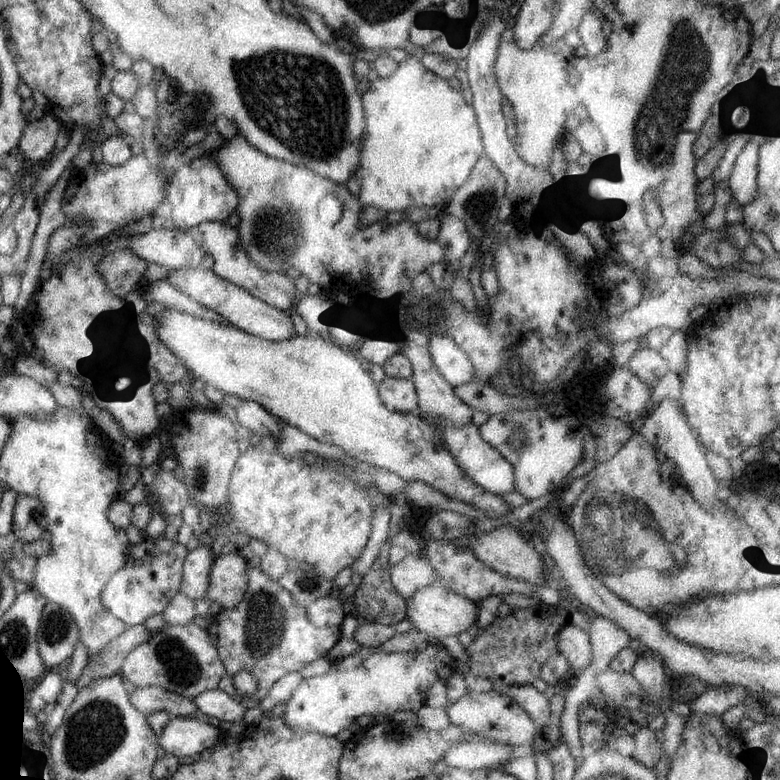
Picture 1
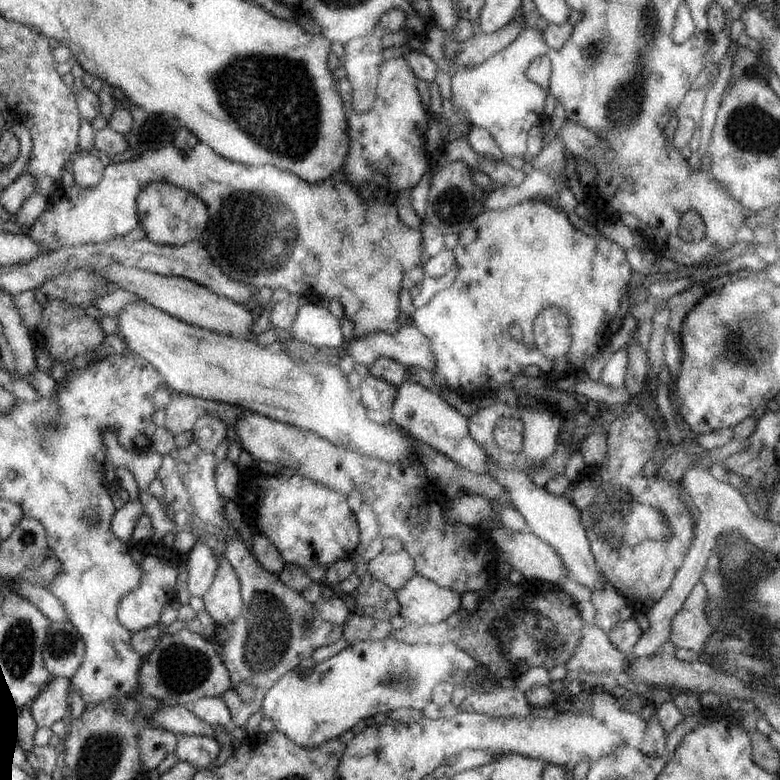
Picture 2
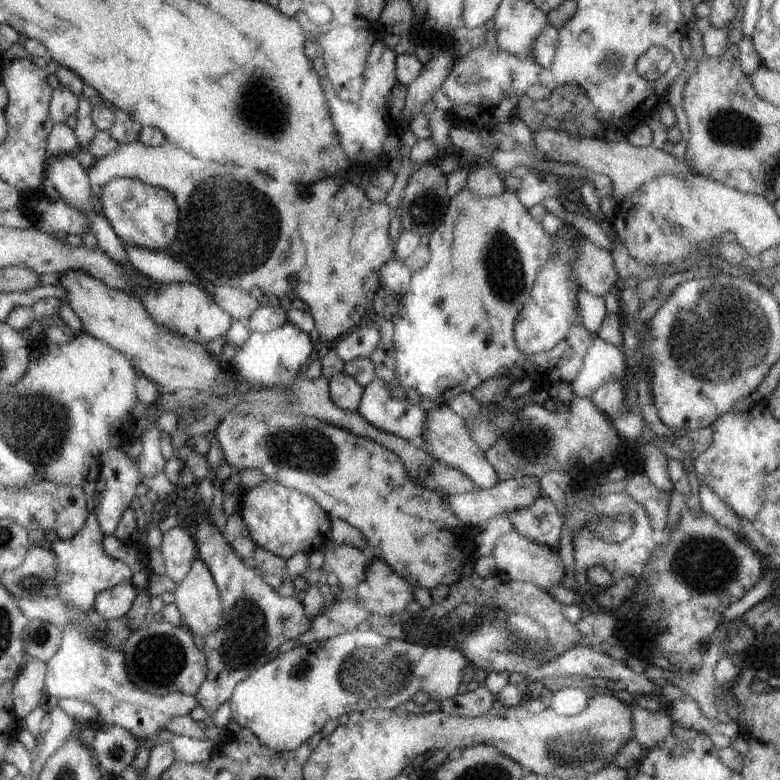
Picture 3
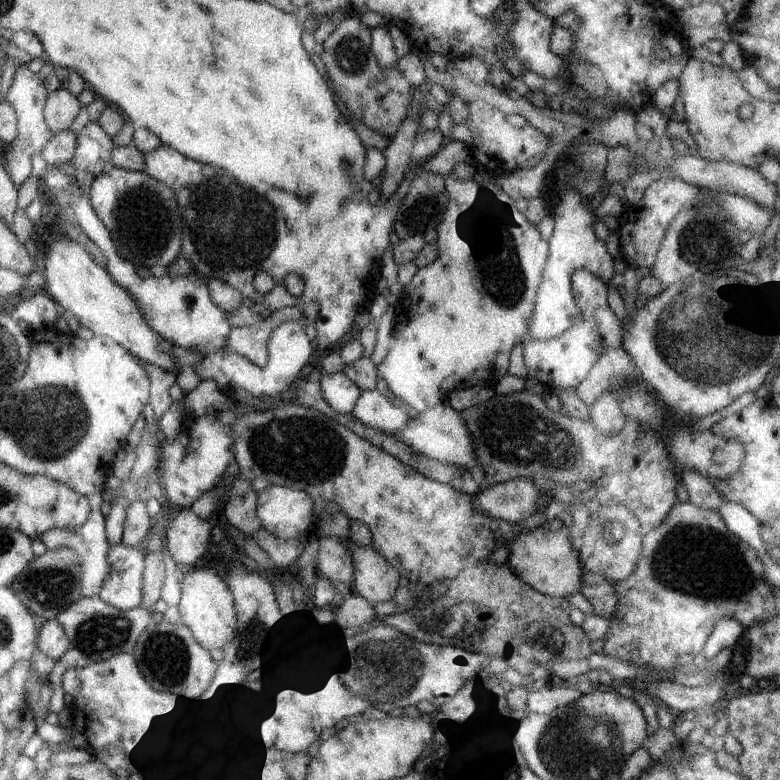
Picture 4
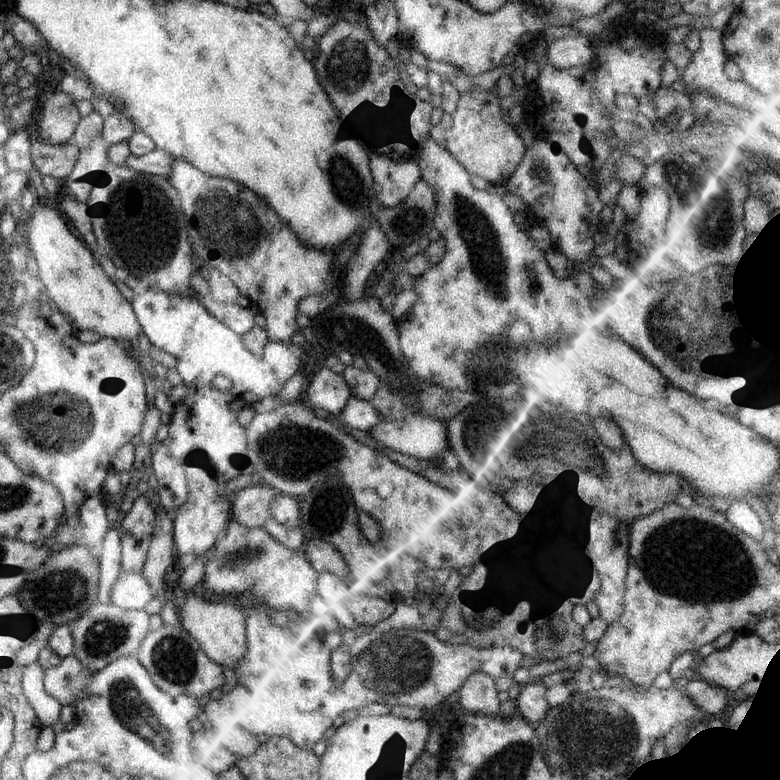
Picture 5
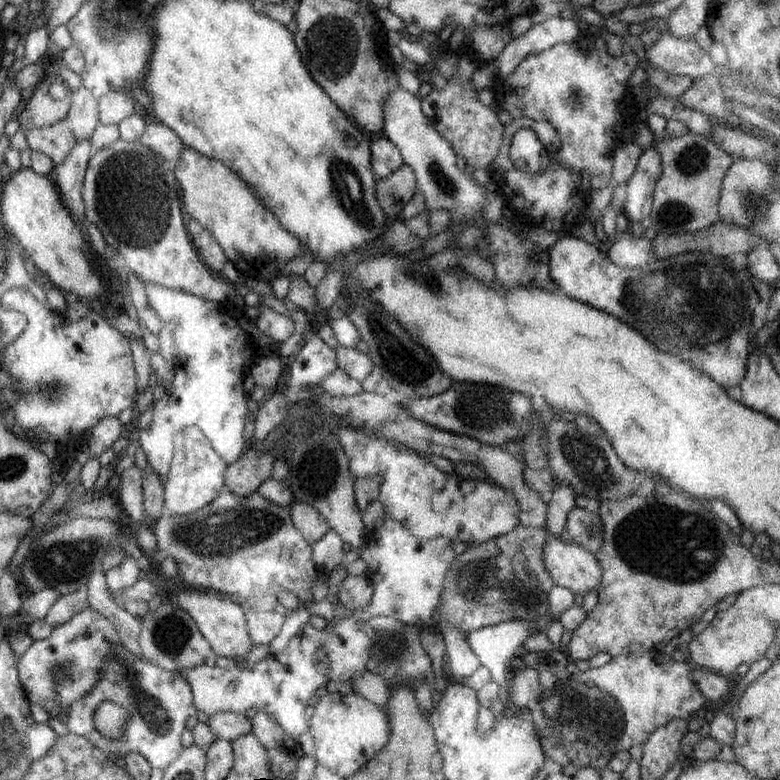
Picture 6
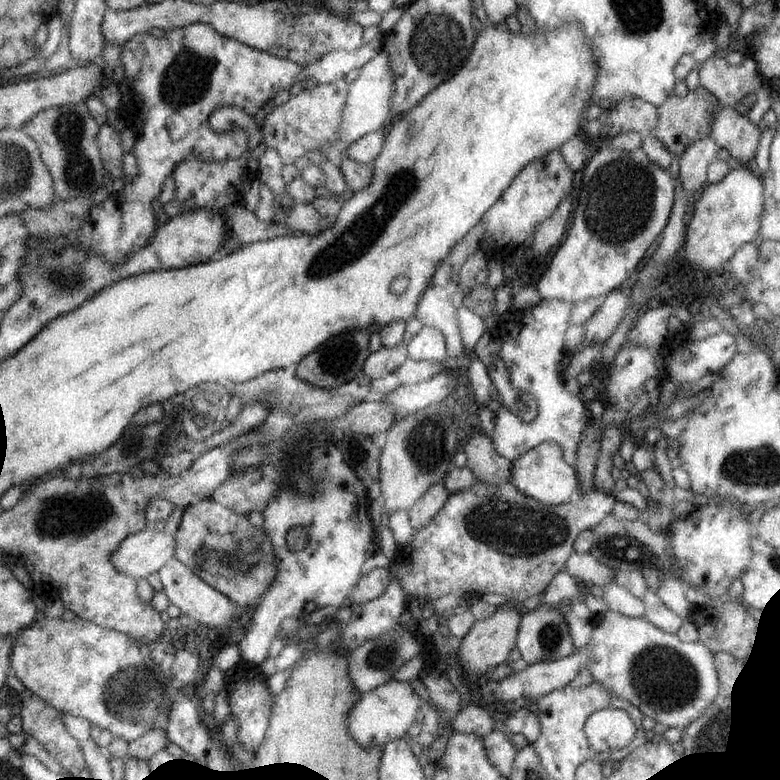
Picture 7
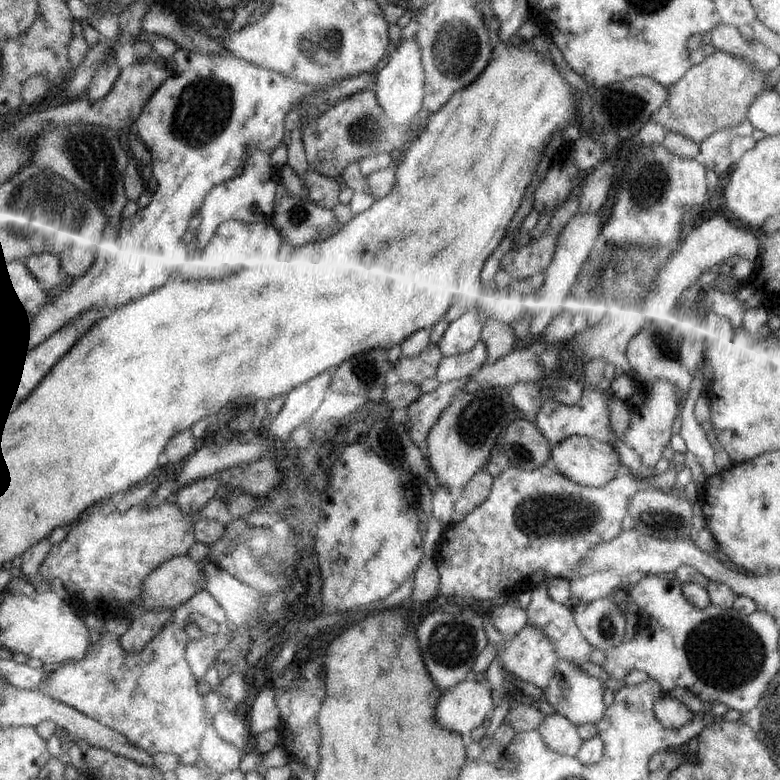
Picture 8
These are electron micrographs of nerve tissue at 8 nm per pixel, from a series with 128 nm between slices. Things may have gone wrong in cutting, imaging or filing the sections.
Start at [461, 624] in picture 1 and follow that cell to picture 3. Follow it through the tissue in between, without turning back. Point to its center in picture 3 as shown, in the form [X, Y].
[382, 591]

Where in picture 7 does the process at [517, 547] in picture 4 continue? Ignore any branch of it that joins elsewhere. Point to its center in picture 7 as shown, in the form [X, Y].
[142, 554]

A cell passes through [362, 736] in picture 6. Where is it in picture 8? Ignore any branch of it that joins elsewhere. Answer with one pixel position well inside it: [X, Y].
[468, 705]

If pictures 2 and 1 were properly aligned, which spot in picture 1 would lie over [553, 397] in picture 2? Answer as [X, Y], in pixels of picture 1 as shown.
[568, 410]

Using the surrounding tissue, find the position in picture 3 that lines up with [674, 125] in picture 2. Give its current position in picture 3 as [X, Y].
[650, 124]

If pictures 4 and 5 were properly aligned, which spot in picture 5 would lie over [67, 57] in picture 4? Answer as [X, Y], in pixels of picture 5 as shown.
[64, 61]

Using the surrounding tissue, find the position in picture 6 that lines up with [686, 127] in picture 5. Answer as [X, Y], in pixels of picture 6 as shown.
[671, 102]

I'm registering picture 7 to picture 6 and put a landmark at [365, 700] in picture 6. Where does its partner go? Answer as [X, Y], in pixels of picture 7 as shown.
[363, 690]

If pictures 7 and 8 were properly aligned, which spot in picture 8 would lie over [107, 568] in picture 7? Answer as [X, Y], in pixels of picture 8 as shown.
[162, 592]

